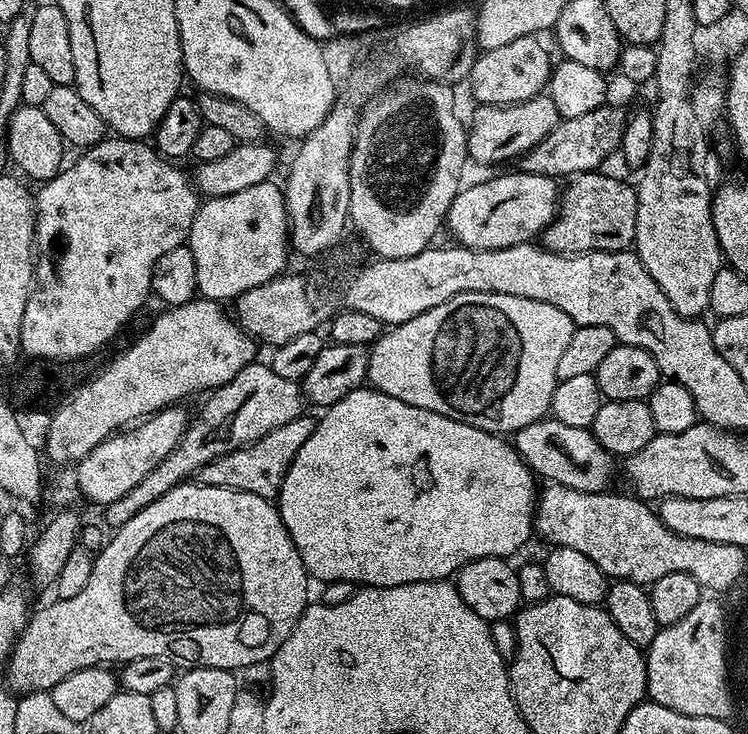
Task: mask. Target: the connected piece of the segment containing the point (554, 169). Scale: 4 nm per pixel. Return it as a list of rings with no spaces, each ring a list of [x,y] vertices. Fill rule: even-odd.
[[[605,102],[598,110],[590,110],[590,114],[582,114],[578,118],[566,118],[538,142],[538,146],[530,146],[526,154],[518,161],[519,171],[530,174],[542,174],[553,178],[571,178],[579,172],[594,172],[611,152],[615,153],[620,147],[620,139],[626,130],[629,113],[623,112],[613,102]]]

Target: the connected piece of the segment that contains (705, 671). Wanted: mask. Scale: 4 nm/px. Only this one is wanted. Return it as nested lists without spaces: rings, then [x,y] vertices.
[[[702,598],[682,618],[673,624],[665,624],[657,632],[654,642],[646,649],[646,674],[648,675],[647,699],[658,706],[666,706],[666,710],[678,710],[678,714],[690,714],[702,718],[718,718],[726,713],[728,706],[725,700],[723,676],[720,675],[720,632],[719,625],[725,605],[716,600]]]

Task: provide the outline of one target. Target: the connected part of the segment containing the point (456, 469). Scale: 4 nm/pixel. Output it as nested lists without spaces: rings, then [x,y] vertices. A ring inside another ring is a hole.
[[[361,386],[346,394],[346,398],[342,398],[337,404],[332,404],[317,419],[314,434],[310,434],[302,450],[294,454],[294,462],[290,462],[280,487],[278,497],[280,517],[302,558],[309,577],[313,581],[320,580],[319,582],[345,580],[353,586],[393,588],[414,582],[455,577],[462,566],[478,558],[491,556],[512,558],[528,539],[533,539],[538,480],[528,467],[528,463],[516,453],[515,447],[504,440],[507,439],[503,435],[463,424],[454,418],[446,418],[434,410],[422,410],[418,406],[398,402],[398,398],[390,398],[390,394],[382,394],[371,386]]]

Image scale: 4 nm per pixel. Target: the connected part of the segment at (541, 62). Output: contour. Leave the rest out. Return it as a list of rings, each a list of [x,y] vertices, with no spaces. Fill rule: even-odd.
[[[539,35],[514,38],[514,42],[506,42],[506,46],[483,50],[477,55],[467,77],[477,105],[526,102],[547,89],[554,60],[548,57],[548,48],[540,40],[543,39]]]

